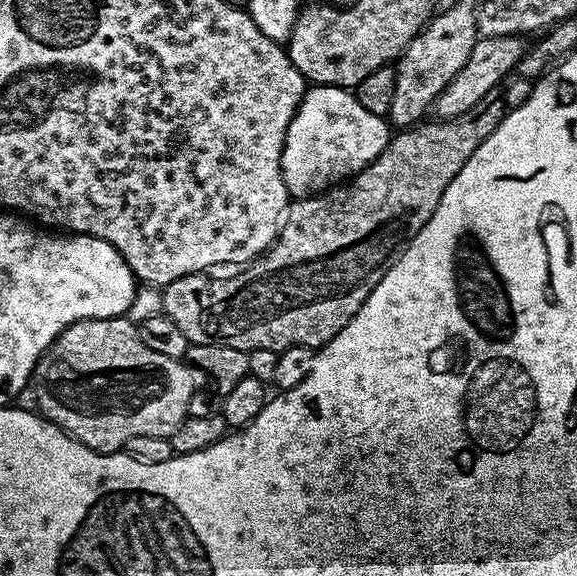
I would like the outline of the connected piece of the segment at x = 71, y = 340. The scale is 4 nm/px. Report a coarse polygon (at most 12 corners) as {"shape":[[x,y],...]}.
{"shape":[[129,317],[72,323],[38,410],[98,454],[170,439],[196,374]]}

